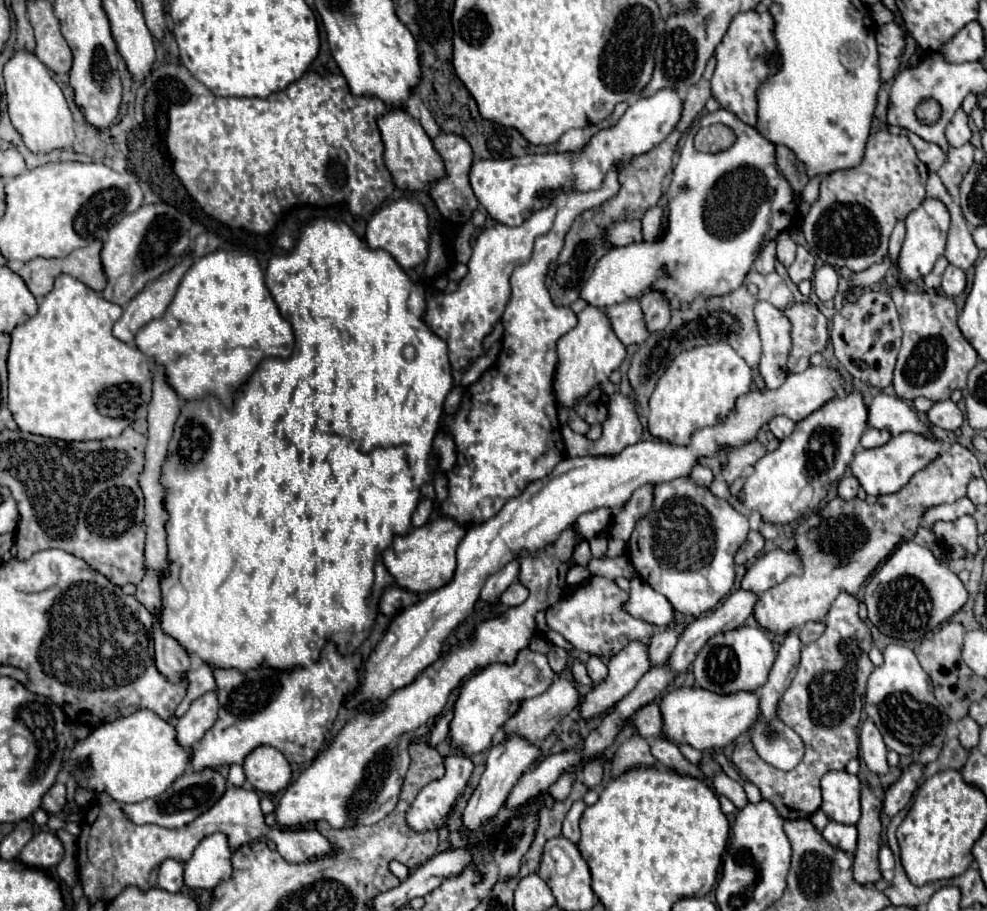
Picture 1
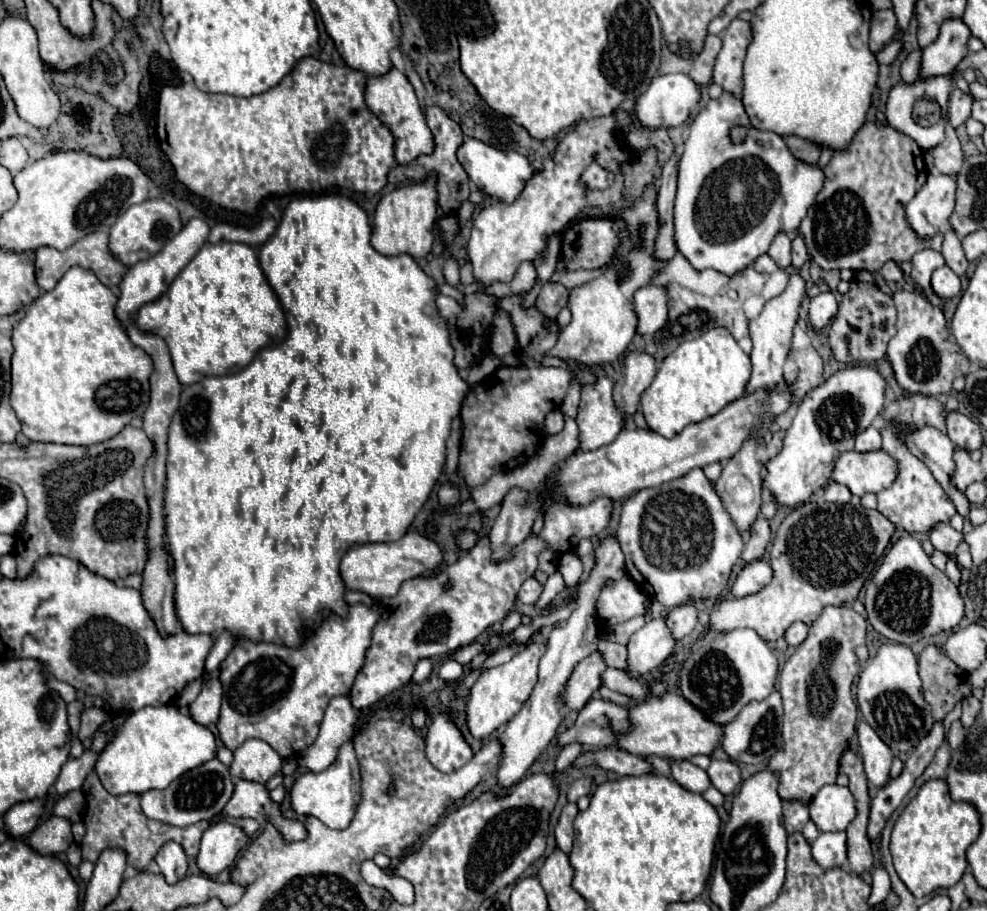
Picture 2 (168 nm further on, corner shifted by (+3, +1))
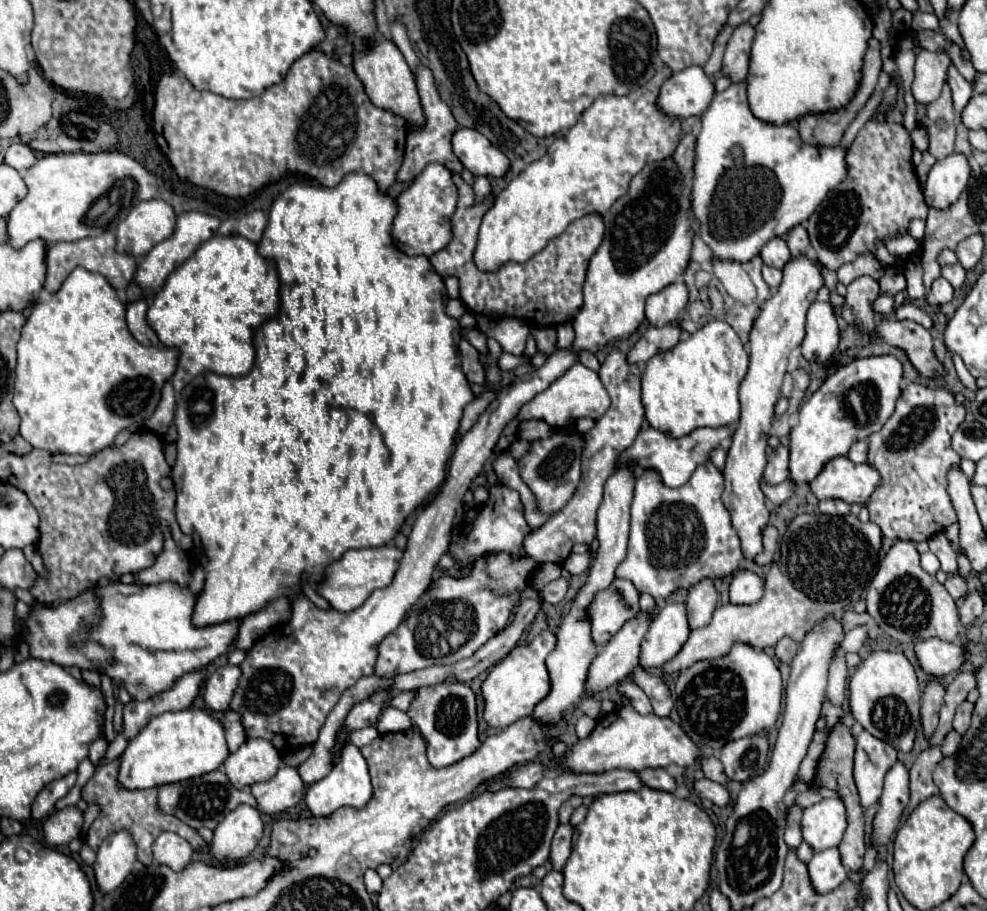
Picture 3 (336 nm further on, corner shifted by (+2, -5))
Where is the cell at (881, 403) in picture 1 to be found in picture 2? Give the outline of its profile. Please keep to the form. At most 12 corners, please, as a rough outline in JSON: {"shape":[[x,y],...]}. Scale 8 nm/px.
{"shape":[[893,420],[899,442],[931,470],[967,518],[969,500],[949,484],[955,444],[935,426],[905,430]]}

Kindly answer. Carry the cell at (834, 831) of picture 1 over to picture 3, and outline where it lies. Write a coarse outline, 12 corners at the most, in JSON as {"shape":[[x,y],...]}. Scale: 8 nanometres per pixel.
{"shape":[[838,848],[814,852],[808,876],[818,894],[846,880]]}

